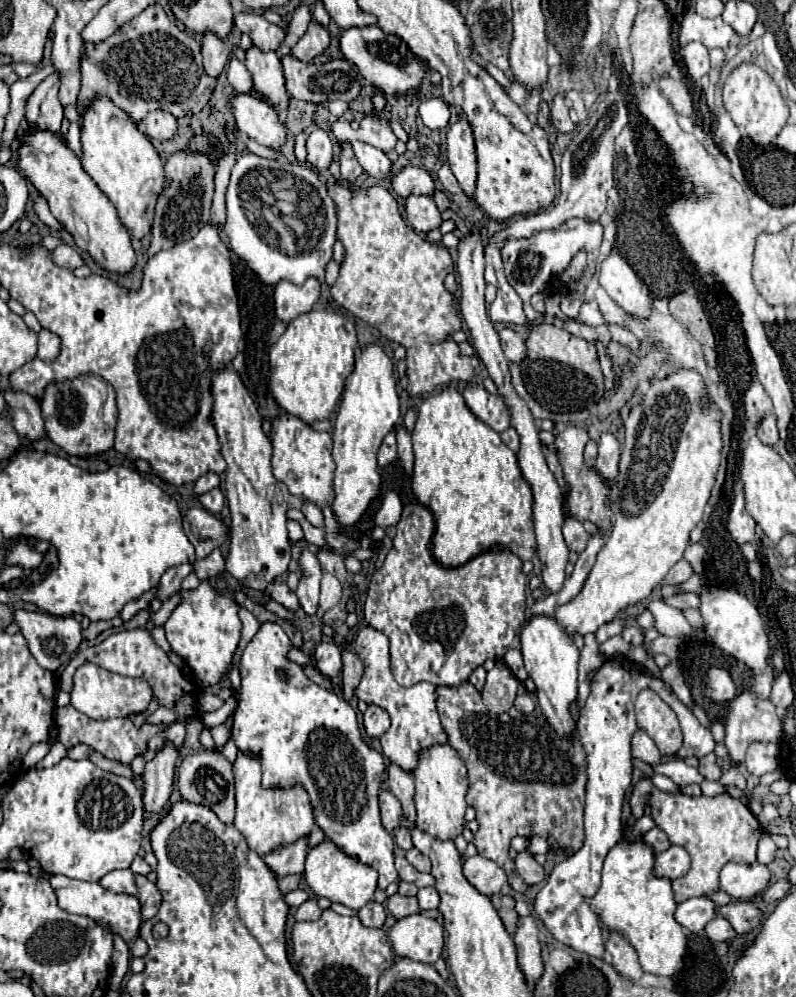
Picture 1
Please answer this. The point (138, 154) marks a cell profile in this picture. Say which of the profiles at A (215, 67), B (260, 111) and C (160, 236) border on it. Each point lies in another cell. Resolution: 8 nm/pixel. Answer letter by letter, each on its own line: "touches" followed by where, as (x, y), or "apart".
A: apart
B: apart
C: touches (158, 196)

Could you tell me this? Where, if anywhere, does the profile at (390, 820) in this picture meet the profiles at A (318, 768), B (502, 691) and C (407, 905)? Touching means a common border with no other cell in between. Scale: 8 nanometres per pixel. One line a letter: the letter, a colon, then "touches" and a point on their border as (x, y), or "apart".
A: touches (380, 816)
B: apart
C: apart

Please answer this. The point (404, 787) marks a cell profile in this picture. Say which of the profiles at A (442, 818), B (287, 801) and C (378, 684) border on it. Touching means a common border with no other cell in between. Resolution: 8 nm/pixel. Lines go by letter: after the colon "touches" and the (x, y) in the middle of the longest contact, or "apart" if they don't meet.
A: touches (413, 797)
B: apart
C: touches (400, 768)

